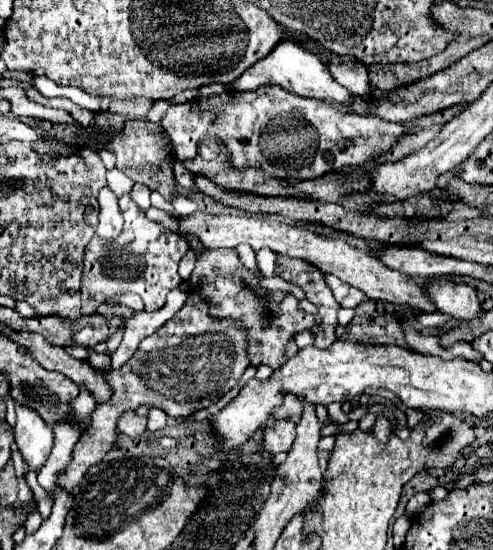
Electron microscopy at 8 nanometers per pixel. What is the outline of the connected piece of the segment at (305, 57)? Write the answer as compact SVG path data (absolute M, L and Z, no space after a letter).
M283 40L283 44L279 44L279 48L271 52L271 56L265 56L263 60L259 60L259 64L255 64L255 68L249 68L243 76L239 76L239 80L233 82L233 88L235 90L257 90L259 86L269 86L269 84L277 84L291 94L329 100L345 108L351 108L355 102L355 96L331 76L327 64L311 52L303 52L303 48L295 44L295 40Z

